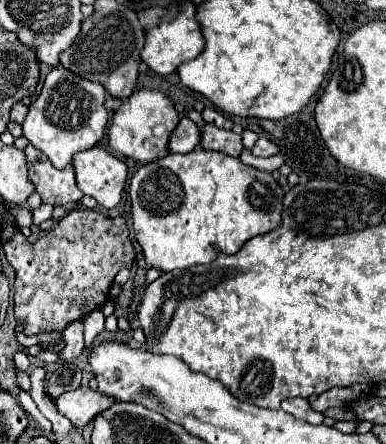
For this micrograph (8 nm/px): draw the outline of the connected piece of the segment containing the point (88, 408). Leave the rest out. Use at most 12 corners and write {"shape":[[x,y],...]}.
{"shape":[[91,387],[61,395],[55,405],[75,427],[85,427],[115,403]]}

